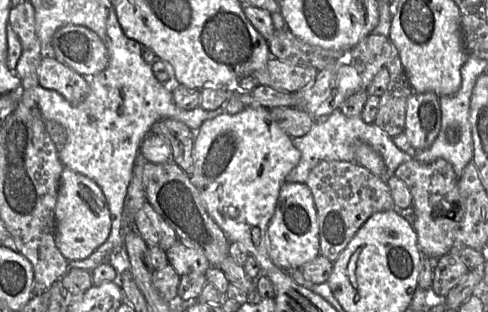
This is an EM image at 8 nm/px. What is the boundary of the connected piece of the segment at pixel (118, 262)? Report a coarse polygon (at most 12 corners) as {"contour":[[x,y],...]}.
{"contour":[[111,217],[107,240],[88,258],[69,260],[70,268],[91,272],[108,263],[122,280],[130,262],[120,234],[122,220]]}

